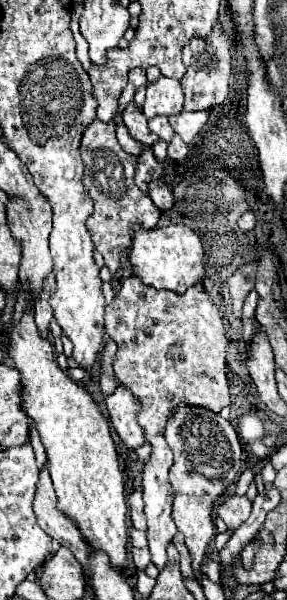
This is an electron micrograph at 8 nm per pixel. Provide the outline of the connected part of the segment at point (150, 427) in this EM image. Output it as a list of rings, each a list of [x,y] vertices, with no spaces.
[[[132,278],[126,280],[126,284],[120,288],[120,294],[116,300],[112,300],[110,306],[106,306],[106,330],[118,344],[118,354],[114,358],[114,372],[116,378],[128,386],[142,402],[142,410],[138,414],[138,422],[144,428],[144,438],[152,444],[152,456],[144,468],[144,482],[142,482],[142,494],[144,494],[144,512],[148,520],[148,548],[152,556],[152,564],[156,564],[158,570],[164,570],[168,564],[166,558],[166,546],[176,534],[176,526],[170,518],[172,512],[172,488],[168,486],[168,470],[172,466],[172,450],[168,444],[164,444],[164,426],[168,414],[178,406],[178,402],[184,398],[190,404],[210,408],[214,412],[220,412],[224,406],[230,404],[228,394],[228,380],[226,380],[226,336],[222,326],[222,316],[218,308],[214,306],[212,298],[206,290],[186,290],[186,294],[174,294],[168,290],[156,290],[154,286],[145,285],[140,278],[135,281],[135,286],[130,284]]]

